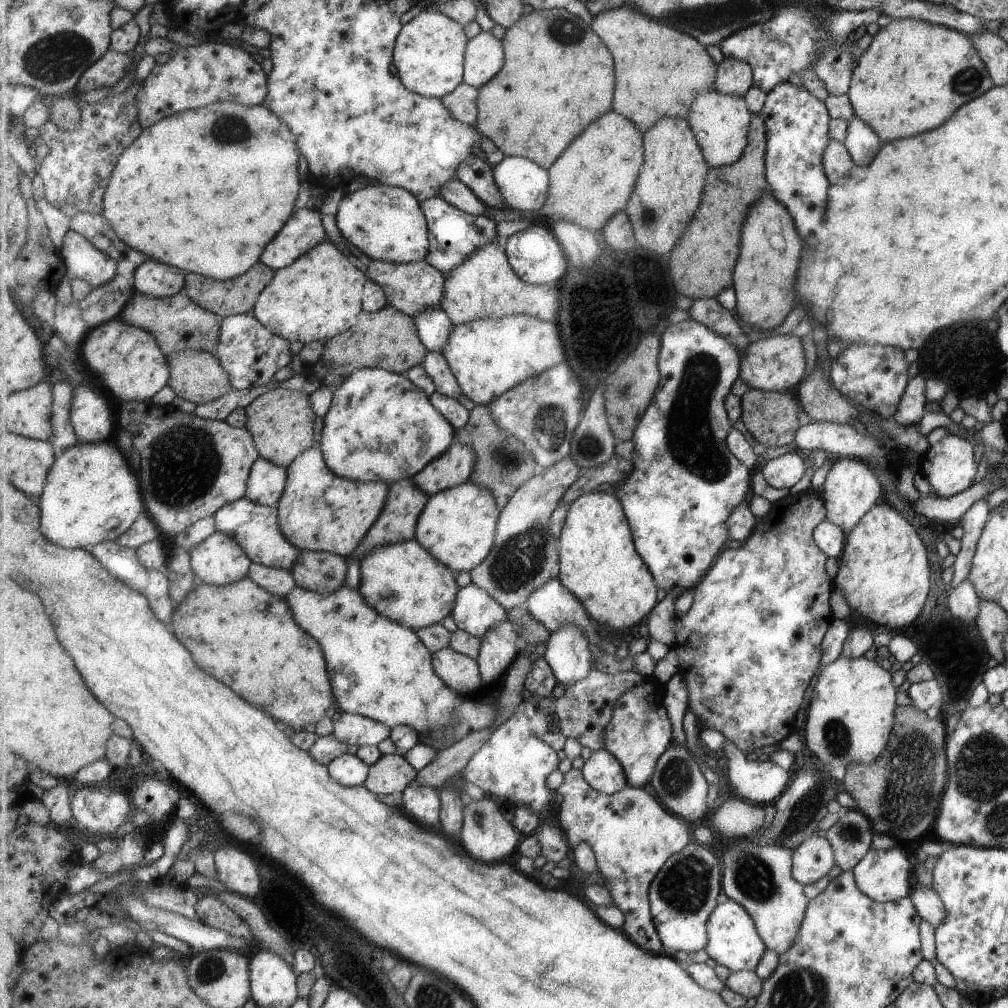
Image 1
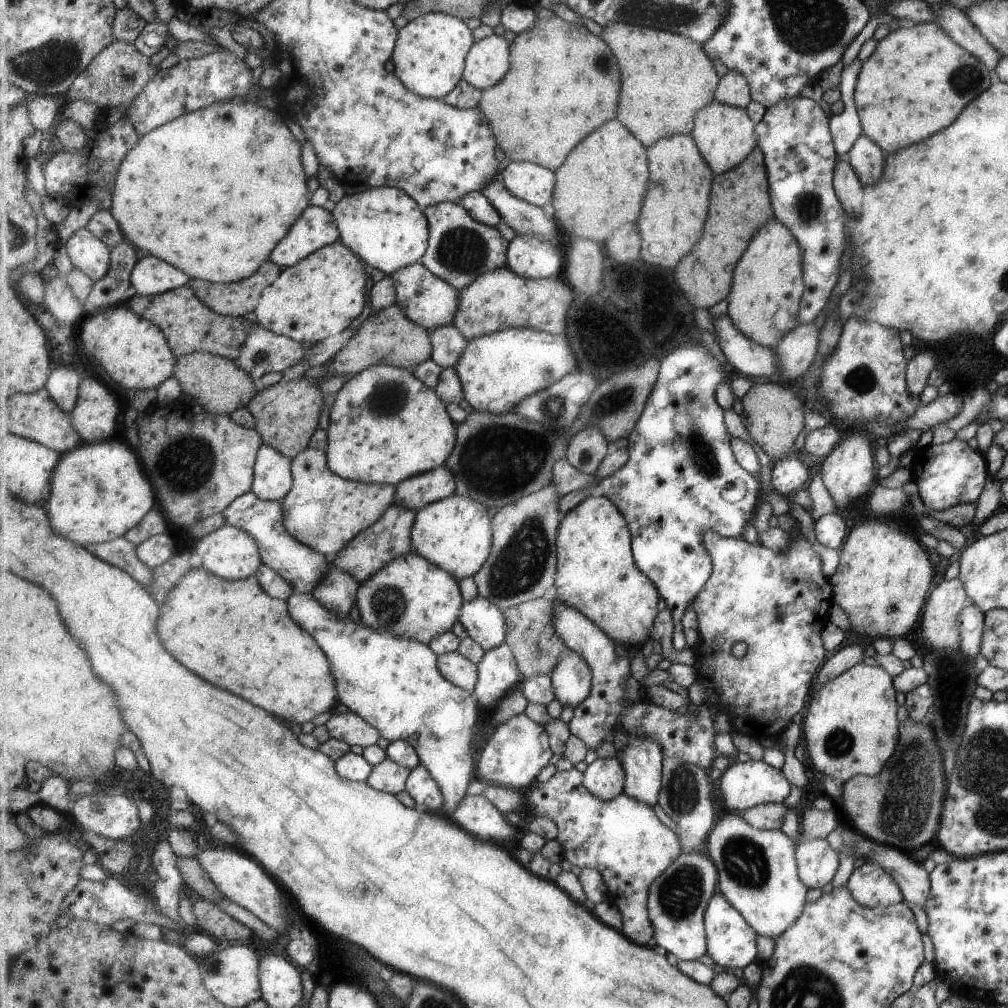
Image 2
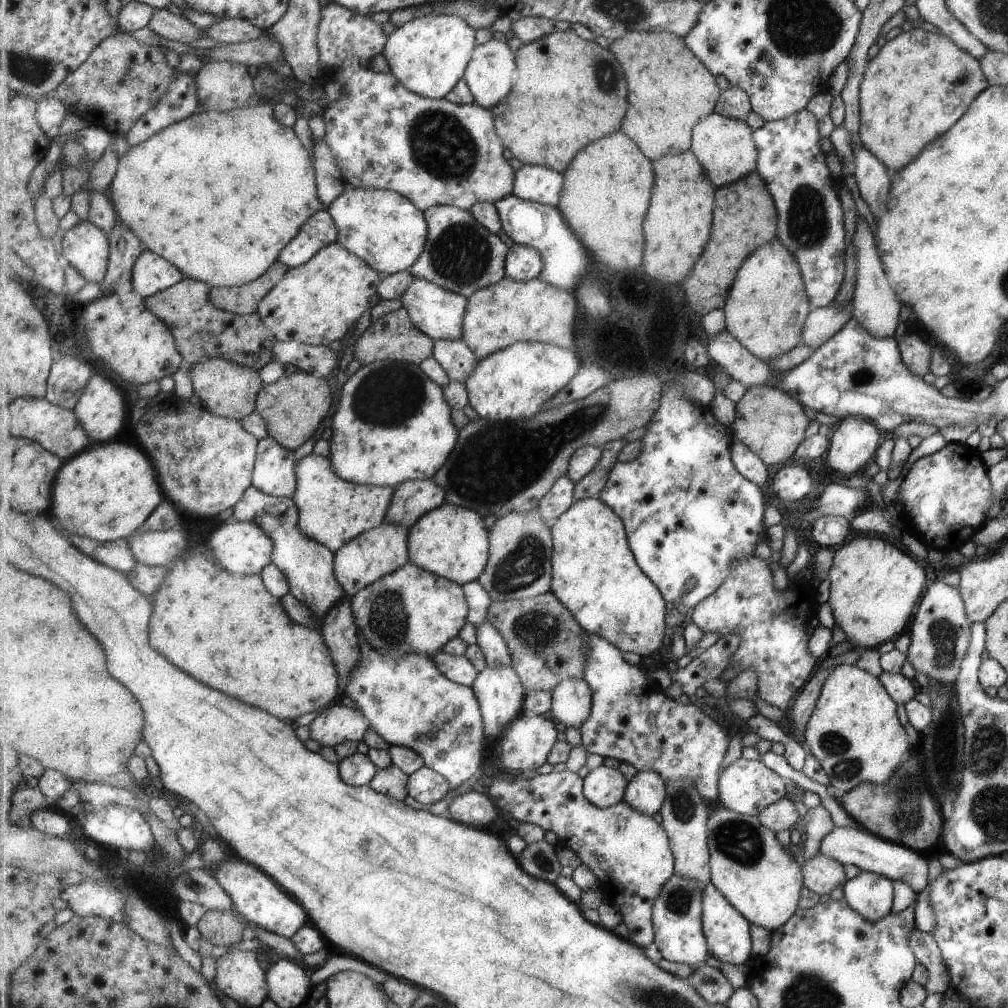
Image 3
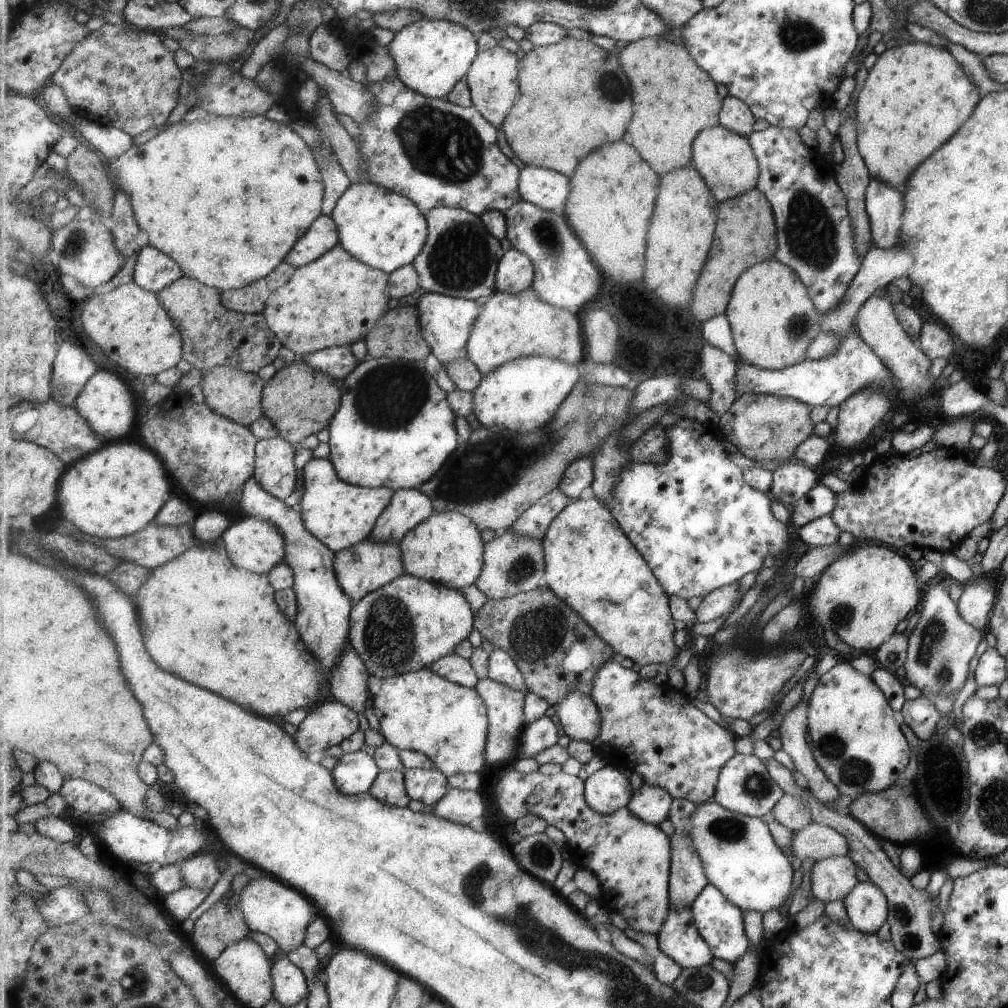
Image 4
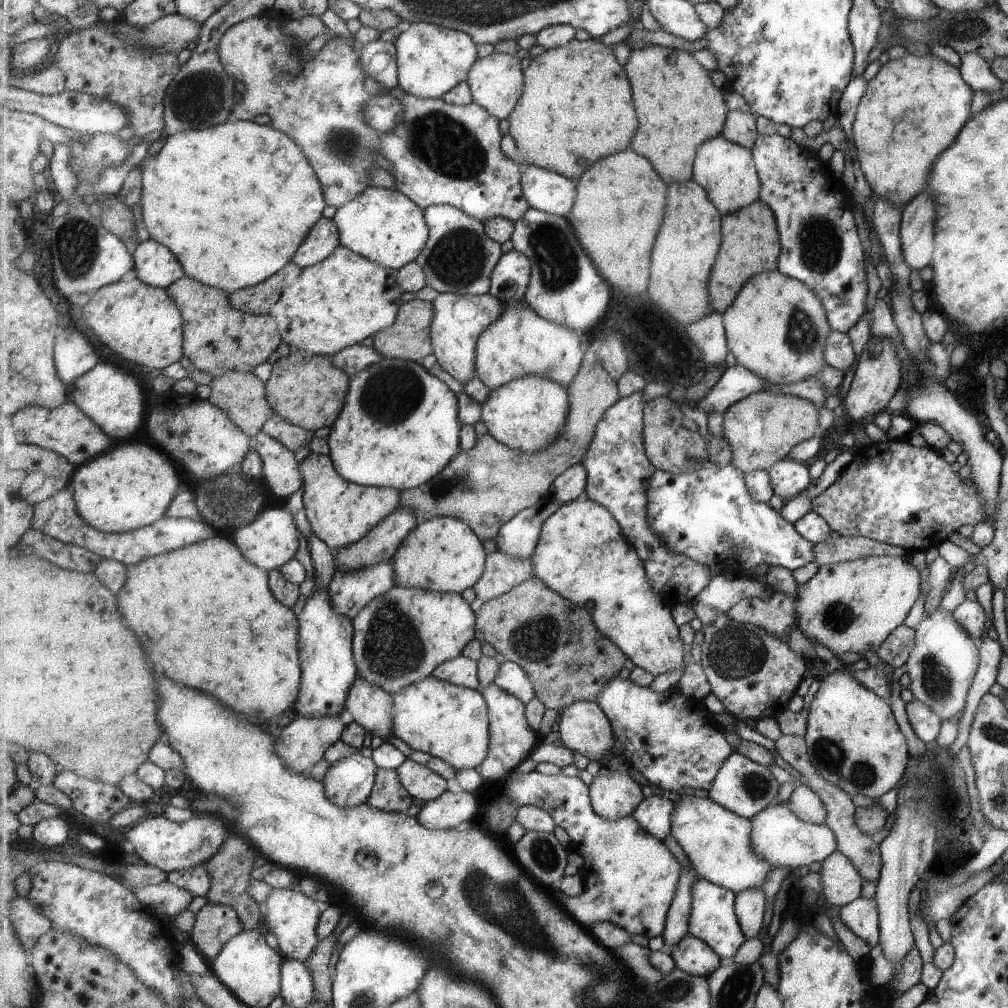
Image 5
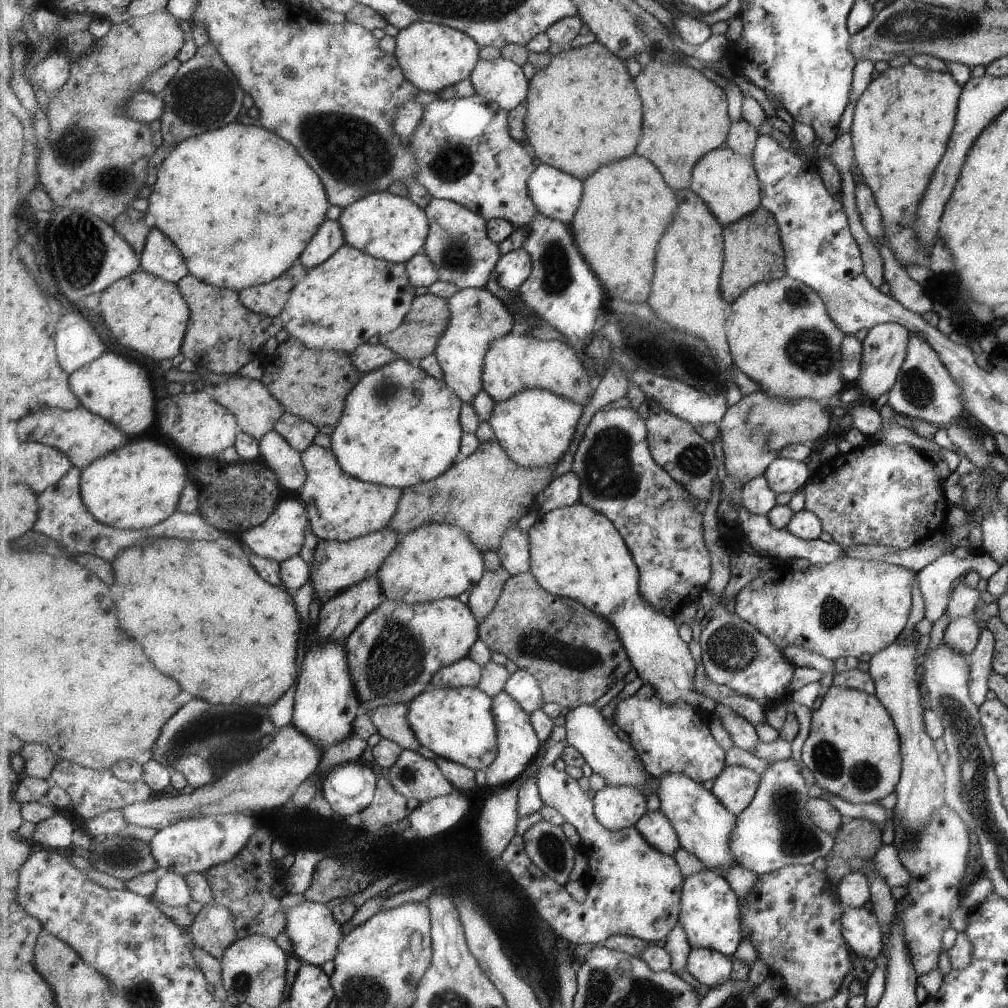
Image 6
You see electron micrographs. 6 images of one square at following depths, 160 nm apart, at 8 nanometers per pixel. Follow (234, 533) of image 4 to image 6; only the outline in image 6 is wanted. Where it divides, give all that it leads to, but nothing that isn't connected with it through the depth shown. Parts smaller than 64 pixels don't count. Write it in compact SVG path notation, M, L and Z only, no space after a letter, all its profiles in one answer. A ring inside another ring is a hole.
M296 497L279 502L277 508L265 523L252 528L250 531L245 531L239 538L250 552L281 562L297 556L303 550L307 529L311 529L307 507L305 504L301 504L299 497Z

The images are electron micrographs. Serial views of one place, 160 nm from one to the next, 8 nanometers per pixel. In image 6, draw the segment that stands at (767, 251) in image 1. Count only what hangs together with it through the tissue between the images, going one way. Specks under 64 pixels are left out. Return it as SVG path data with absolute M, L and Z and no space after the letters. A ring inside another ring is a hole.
M785 275L781 279L757 283L755 286L745 291L734 303L730 303L726 333L728 334L730 347L734 356L734 365L751 380L759 384L759 386L771 396L790 401L801 399L819 400L819 398L831 398L831 396L835 396L837 392L843 390L843 380L841 380L841 376L839 376L839 368L841 368L840 344L845 334L843 334L842 330L834 323L832 317L826 311L826 307L818 293L809 285L803 284L803 281L799 279Z

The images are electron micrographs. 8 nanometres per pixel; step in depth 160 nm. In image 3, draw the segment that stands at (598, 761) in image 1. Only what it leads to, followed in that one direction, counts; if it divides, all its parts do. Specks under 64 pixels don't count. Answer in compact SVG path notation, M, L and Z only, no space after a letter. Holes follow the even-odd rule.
M603 764L584 778L584 793L595 806L606 809L625 800L628 784L619 769Z

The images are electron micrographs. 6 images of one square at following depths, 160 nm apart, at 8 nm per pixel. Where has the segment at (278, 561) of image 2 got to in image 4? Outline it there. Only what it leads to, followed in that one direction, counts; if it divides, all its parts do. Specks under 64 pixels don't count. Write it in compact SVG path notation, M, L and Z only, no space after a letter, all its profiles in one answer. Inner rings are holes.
M254 475L247 480L241 492L243 494L240 502L245 516L275 524L286 540L284 561L293 570L295 578L293 588L298 597L298 616L294 622L299 626L299 632L303 636L303 641L309 646L309 650L321 662L327 680L330 680L335 664L339 664L341 654L350 643L351 616L355 604L340 586L335 571L336 553L322 544L319 538L310 534L304 526L301 511L295 510L294 506L288 506L284 500L266 492Z

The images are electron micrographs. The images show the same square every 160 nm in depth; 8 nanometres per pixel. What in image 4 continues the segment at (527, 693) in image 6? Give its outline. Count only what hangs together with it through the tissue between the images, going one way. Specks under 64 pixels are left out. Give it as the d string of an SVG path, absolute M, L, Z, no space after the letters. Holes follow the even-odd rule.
M501 648L494 649L490 654L489 662L489 677L492 680L509 684L509 686L519 688L525 693L529 692L521 670L505 650L501 650Z

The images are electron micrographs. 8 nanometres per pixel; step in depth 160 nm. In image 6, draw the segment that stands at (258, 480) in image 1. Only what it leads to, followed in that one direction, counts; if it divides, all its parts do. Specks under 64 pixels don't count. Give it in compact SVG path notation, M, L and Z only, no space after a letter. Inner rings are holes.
M275 429L270 430L259 441L261 460L278 474L282 488L299 494L308 479L302 453L293 448Z

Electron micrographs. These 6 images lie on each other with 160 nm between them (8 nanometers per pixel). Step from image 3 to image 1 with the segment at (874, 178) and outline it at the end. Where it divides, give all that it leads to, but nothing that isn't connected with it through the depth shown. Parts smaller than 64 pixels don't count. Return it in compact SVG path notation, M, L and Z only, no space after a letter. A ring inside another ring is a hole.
M854 115L847 120L842 144L846 146L851 160L858 166L867 166L867 162L871 162L877 150L881 148L877 134Z

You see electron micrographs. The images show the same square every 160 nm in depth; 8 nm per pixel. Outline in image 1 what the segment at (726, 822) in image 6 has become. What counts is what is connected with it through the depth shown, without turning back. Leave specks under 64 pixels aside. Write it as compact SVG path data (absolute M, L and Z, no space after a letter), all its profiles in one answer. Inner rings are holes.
M752 837L735 840L722 858L723 891L728 899L743 904L749 910L767 949L775 950L779 956L783 956L797 942L809 903L805 896L805 886L794 876L794 852L781 844L763 846L759 839Z

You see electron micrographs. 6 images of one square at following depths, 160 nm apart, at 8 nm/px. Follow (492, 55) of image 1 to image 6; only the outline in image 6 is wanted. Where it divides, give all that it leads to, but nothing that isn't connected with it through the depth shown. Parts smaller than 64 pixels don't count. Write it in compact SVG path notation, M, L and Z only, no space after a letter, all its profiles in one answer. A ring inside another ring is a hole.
M498 58L497 60L480 59L470 79L476 86L477 93L500 104L501 108L507 109L509 112L525 101L530 91L530 80L525 78L523 68L505 58Z

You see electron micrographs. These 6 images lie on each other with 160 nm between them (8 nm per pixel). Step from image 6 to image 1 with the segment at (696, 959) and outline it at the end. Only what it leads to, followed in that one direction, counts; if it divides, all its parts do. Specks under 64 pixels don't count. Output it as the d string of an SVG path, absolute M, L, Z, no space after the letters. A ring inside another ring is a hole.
M691 842L682 852L677 852L664 866L651 884L650 894L652 914L665 949L670 952L684 951L686 953L699 952L707 949L709 930L707 922L717 908L717 898L723 891L724 867L719 858L713 854L711 848L701 846L698 842Z

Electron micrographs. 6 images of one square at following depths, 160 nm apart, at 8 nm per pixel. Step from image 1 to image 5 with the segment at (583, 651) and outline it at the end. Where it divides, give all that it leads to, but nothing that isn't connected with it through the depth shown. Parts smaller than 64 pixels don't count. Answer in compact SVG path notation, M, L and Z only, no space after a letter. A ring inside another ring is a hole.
M579 701L563 710L560 715L559 731L565 746L586 756L591 761L596 761L600 766L605 766L599 761L609 756L609 752L615 746L615 731L610 718L595 701Z

